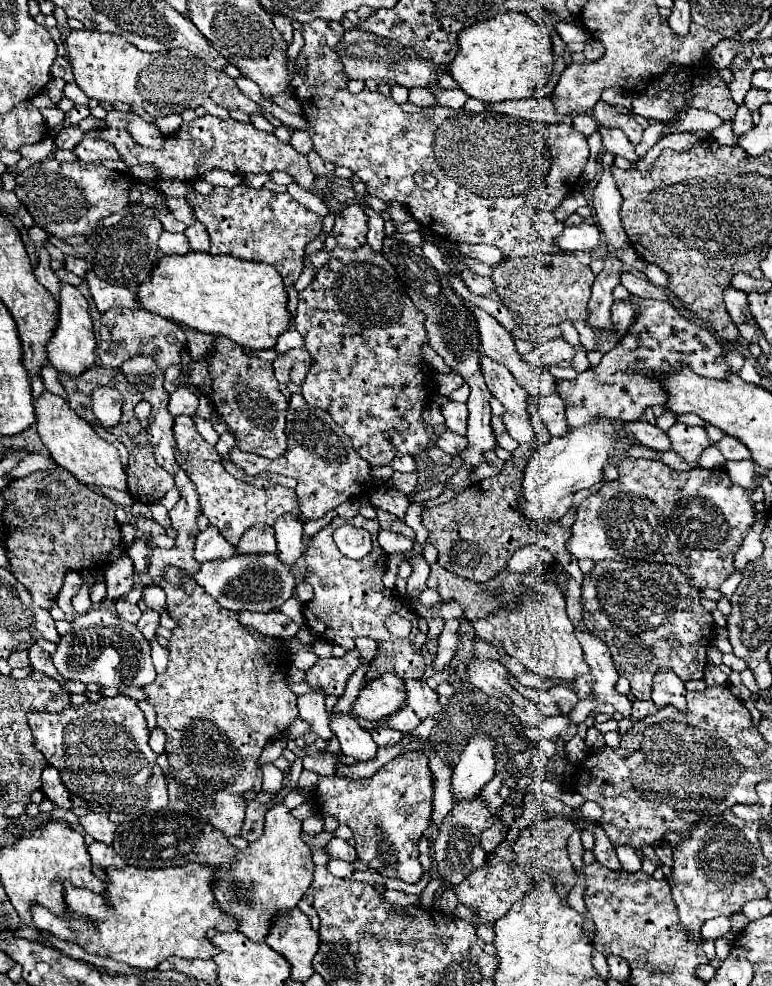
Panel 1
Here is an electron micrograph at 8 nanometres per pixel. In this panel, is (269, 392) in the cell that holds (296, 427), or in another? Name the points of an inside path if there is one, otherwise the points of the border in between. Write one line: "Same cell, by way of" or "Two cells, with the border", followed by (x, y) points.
Two cells, with the border (236, 446), (239, 449), (256, 453), (260, 457), (267, 457), (268, 459), (281, 457), (287, 448), (285, 429), (288, 400)

